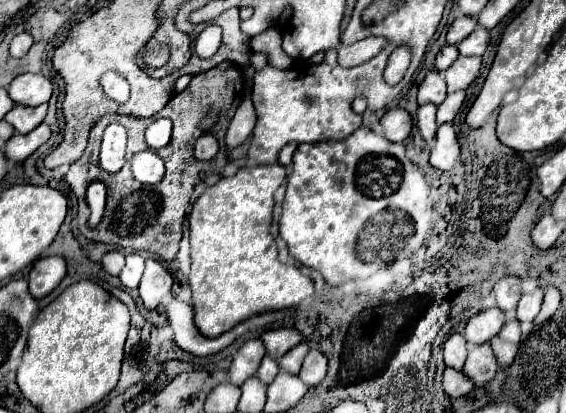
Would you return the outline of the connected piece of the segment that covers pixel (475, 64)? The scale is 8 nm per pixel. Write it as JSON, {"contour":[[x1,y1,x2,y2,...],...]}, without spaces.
{"contour":[[461,57,445,71,447,81,447,93,467,89,481,69,481,57]]}

